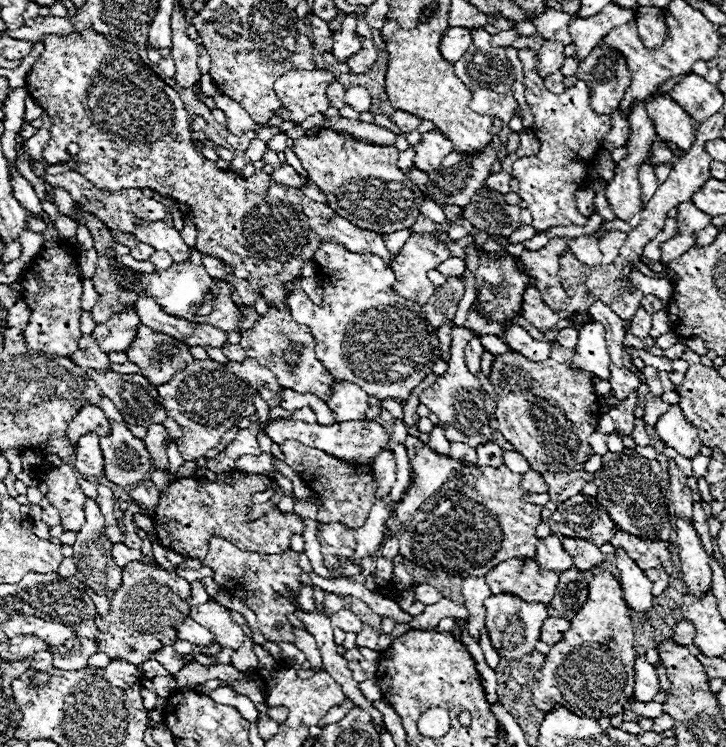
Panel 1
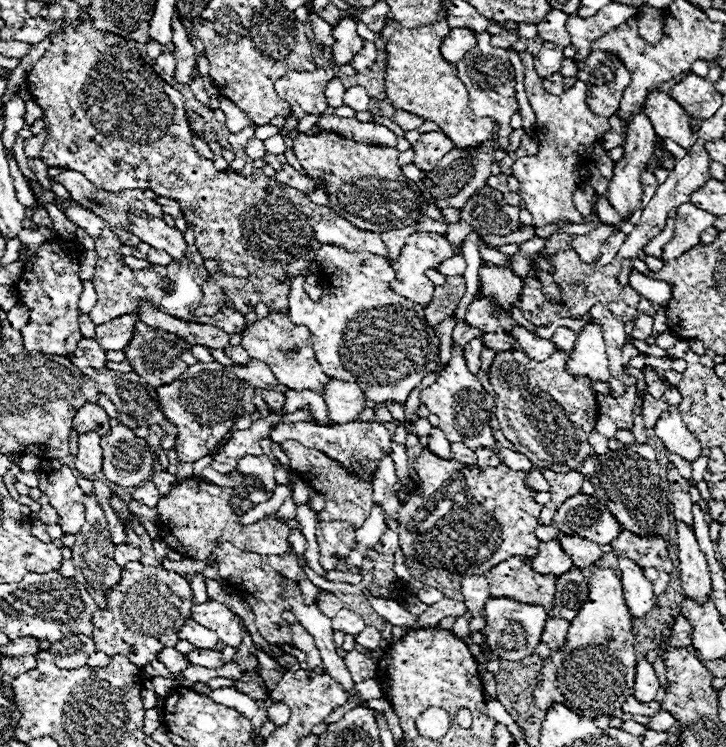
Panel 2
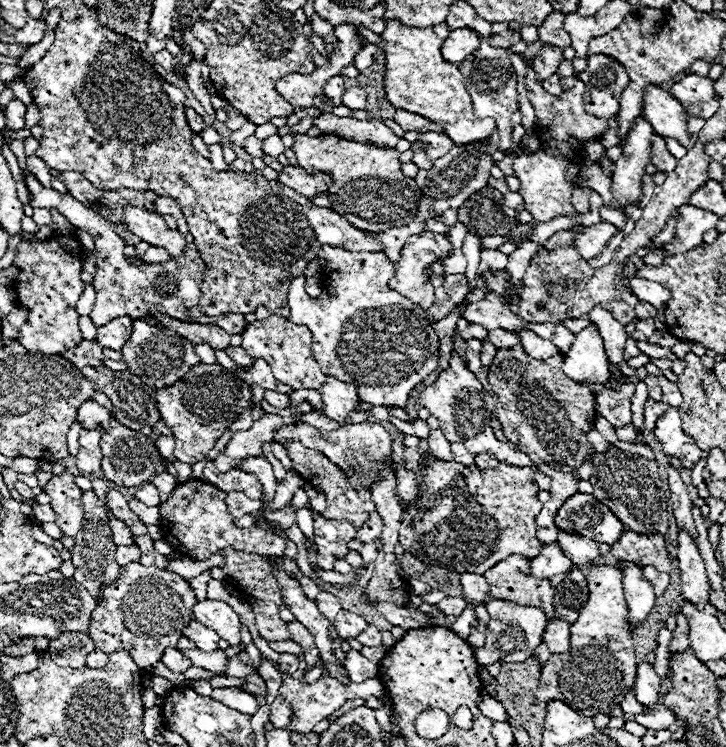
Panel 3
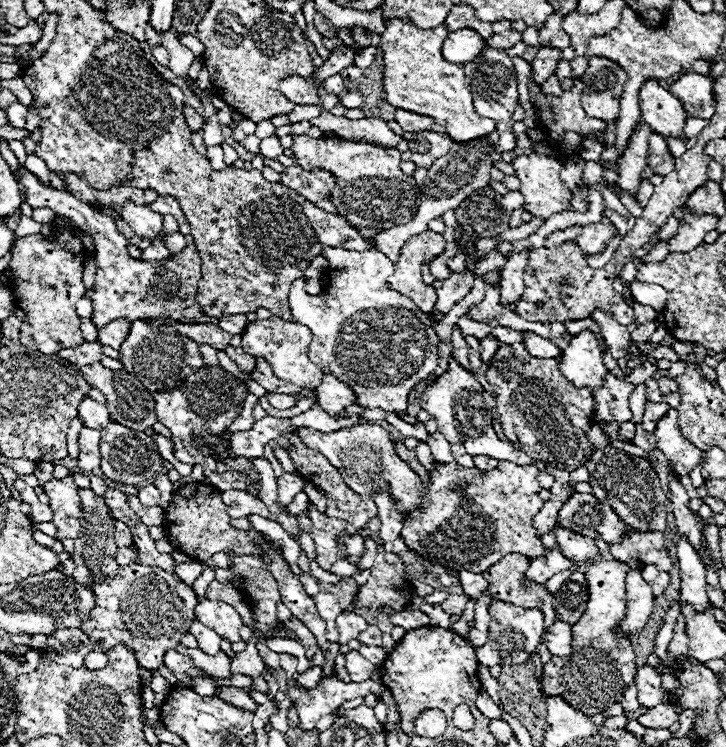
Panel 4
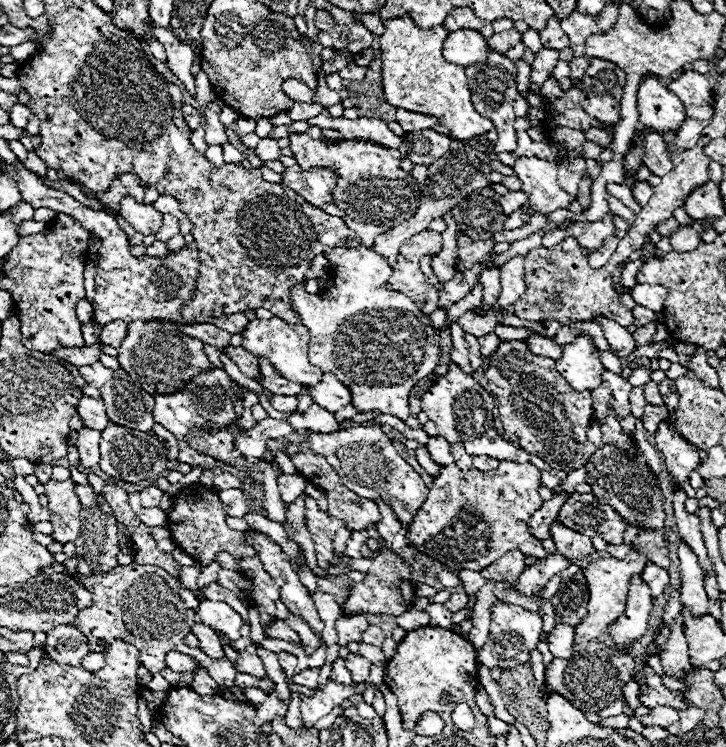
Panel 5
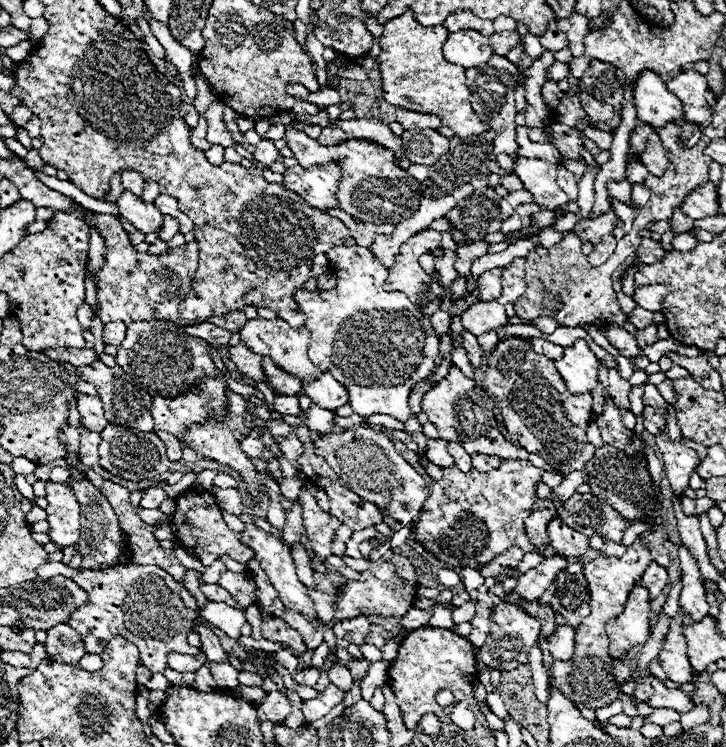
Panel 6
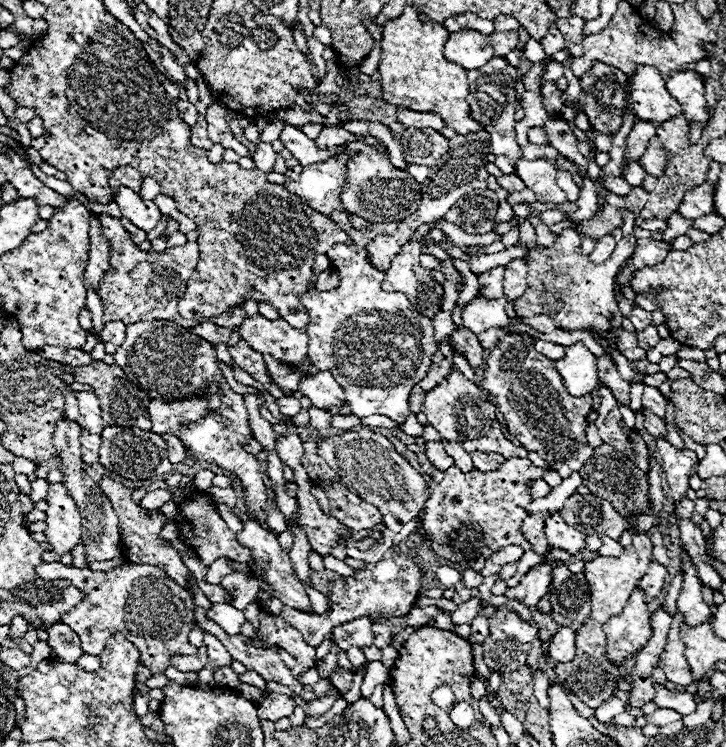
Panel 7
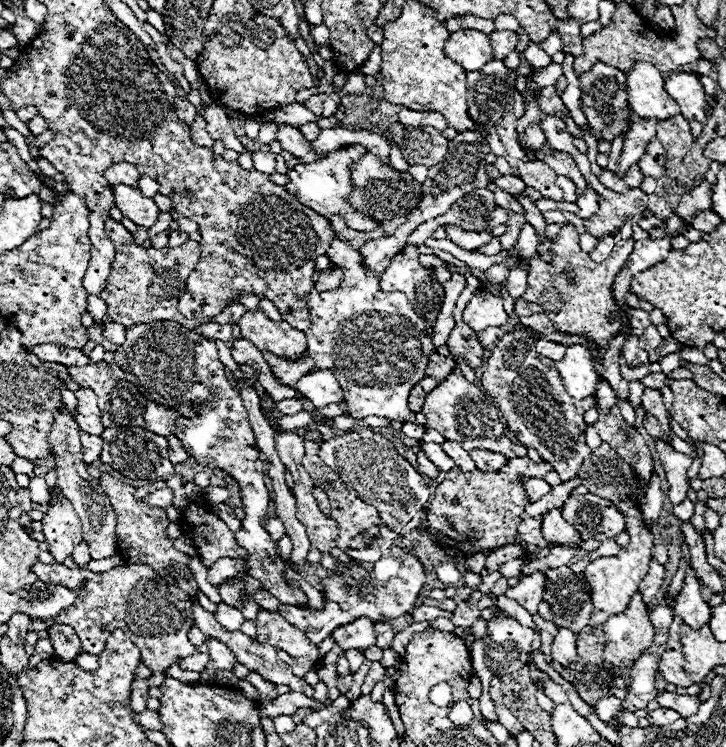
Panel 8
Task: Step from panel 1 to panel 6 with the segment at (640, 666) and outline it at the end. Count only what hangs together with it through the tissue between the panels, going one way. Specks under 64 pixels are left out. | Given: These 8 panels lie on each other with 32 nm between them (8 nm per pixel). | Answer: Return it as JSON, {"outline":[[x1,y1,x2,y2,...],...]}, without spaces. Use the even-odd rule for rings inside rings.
{"outline":[[650,678,650,680,652,680,652,688,654,688,652,698,648,700,650,706,654,706,654,708,674,708,680,714,690,712,694,708,694,702,688,696,688,692,668,690,660,680,656,680,656,678]]}

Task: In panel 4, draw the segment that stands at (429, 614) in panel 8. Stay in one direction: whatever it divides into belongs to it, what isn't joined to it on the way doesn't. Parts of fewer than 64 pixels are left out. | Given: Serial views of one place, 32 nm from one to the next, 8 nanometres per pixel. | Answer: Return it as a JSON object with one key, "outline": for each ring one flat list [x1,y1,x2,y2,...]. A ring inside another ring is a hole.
{"outline":[[404,610,404,612,386,612,394,626,402,626,404,630,416,630,422,626,428,626,430,618,428,614,420,610]]}

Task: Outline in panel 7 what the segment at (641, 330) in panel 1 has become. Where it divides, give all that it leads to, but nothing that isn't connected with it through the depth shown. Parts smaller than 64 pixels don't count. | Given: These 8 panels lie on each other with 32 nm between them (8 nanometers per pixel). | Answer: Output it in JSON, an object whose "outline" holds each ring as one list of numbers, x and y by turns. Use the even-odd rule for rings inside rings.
{"outline":[[650,324,644,332,640,332,640,334,636,334,638,336,638,346,642,346,644,350,650,350,650,348,654,348,662,338,658,336,658,330,654,328,654,324]]}

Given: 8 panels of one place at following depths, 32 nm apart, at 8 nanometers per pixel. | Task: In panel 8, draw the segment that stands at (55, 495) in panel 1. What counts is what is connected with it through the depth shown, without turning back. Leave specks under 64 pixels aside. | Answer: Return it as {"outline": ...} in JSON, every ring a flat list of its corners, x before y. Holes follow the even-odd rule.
{"outline":[[52,502,52,508,48,508,42,524,42,532,46,536,46,542,50,544,54,562,64,564,64,560,72,556,74,546,82,542,82,524,78,514,74,512,70,502]]}

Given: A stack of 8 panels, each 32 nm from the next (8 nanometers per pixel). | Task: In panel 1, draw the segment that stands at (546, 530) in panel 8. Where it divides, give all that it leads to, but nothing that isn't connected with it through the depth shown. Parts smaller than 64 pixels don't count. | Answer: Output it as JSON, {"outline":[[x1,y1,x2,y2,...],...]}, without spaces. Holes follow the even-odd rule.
{"outline":[[560,536,562,546,566,548,566,552,570,552,570,556,574,556,574,566,582,572,594,568,596,564,600,564,606,554,600,552,598,546,590,544,588,540,578,540,578,538,568,538,568,536]]}

